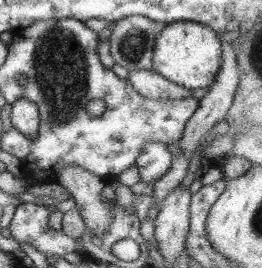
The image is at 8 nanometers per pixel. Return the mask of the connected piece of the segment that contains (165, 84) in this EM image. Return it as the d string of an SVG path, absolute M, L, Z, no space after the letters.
M133 70L127 76L131 86L145 98L149 99L183 99L193 96L191 90L168 81L153 70Z

